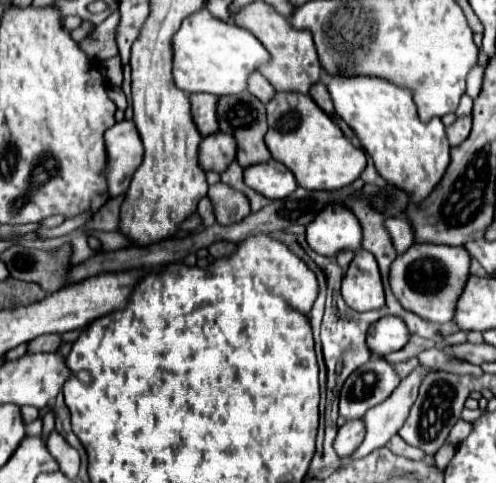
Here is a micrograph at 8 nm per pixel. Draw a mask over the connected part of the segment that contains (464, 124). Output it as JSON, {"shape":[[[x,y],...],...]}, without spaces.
{"shape":[[[458,117],[456,123],[446,129],[446,135],[452,147],[460,145],[470,135],[470,125],[472,125],[472,117]]]}

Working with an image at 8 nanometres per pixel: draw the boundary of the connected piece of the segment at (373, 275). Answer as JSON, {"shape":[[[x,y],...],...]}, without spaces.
{"shape":[[[358,251],[342,279],[342,297],[354,311],[372,311],[384,307],[384,287],[378,263],[368,251]]]}

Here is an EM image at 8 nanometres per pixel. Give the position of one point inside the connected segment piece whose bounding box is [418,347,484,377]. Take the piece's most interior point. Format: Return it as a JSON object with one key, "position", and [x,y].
{"position":[433,357]}

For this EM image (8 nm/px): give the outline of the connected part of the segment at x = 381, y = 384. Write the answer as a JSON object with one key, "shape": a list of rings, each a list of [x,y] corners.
{"shape":[[[372,357],[372,361],[364,363],[362,367],[358,367],[344,383],[342,391],[340,391],[340,417],[344,417],[346,421],[356,421],[362,419],[362,415],[370,409],[380,405],[382,401],[386,401],[390,397],[390,393],[398,387],[400,377],[396,375],[396,371],[386,363],[384,357]]]}

